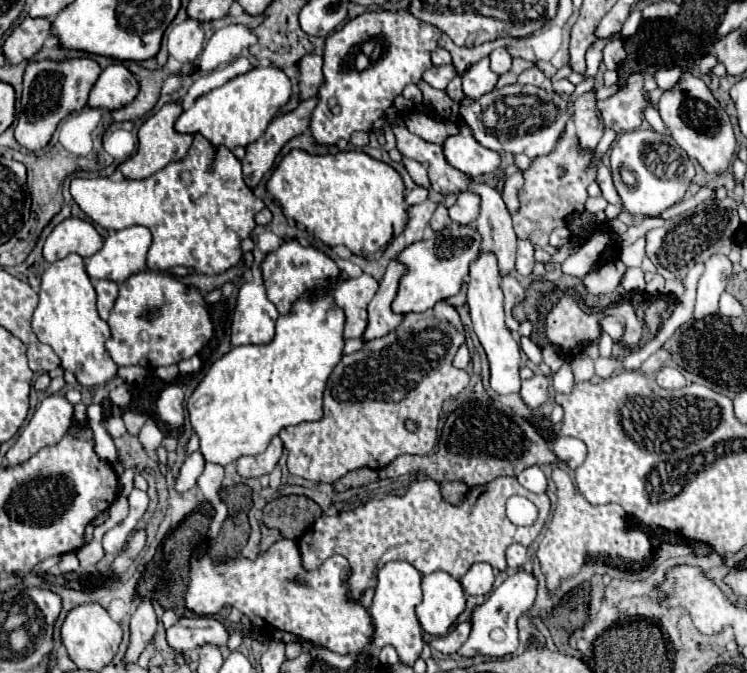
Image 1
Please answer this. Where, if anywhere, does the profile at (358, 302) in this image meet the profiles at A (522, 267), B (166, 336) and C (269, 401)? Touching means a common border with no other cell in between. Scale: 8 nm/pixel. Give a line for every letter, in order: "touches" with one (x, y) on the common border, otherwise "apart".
A: apart
B: apart
C: touches (343, 314)

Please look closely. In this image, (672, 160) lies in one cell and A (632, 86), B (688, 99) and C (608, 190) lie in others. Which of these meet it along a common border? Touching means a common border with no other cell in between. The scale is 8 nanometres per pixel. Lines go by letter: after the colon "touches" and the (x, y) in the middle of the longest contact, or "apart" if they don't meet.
A: touches (629, 131)
B: touches (681, 147)
C: touches (614, 185)

